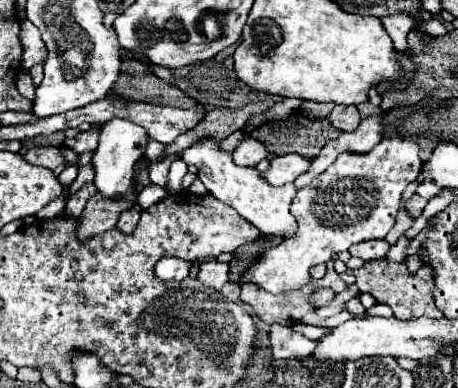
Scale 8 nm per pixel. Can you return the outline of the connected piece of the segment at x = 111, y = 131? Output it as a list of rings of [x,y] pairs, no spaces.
[[[108,120],[100,134],[100,144],[94,150],[92,166],[94,166],[94,186],[102,194],[102,198],[124,198],[132,202],[132,206],[138,206],[138,192],[134,184],[134,164],[144,156],[148,134],[138,124],[132,124],[130,120]]]

